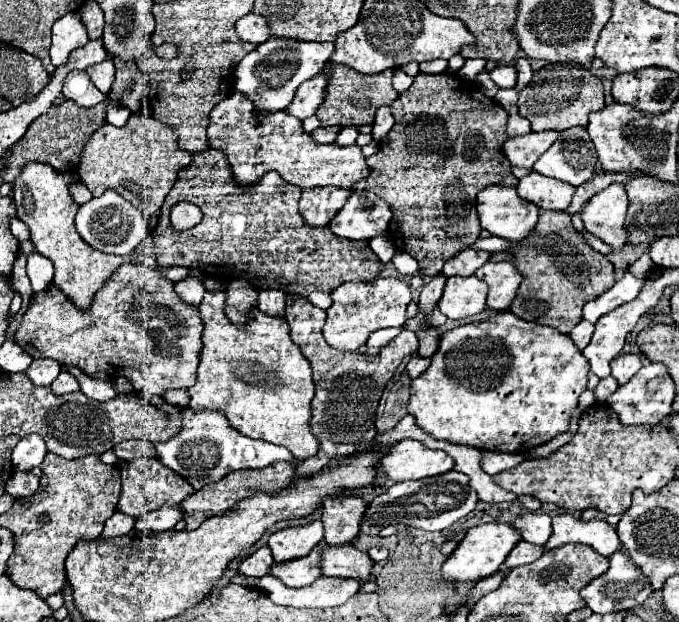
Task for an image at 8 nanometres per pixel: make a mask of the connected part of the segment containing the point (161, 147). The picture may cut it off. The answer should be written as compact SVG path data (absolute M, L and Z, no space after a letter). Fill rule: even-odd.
M130 116L124 128L104 124L92 134L80 156L78 176L92 196L102 196L108 188L116 190L128 202L134 202L148 220L148 234L154 232L150 224L158 222L162 202L178 180L178 170L184 170L192 162L192 154L178 146L178 136L170 126L156 118Z

